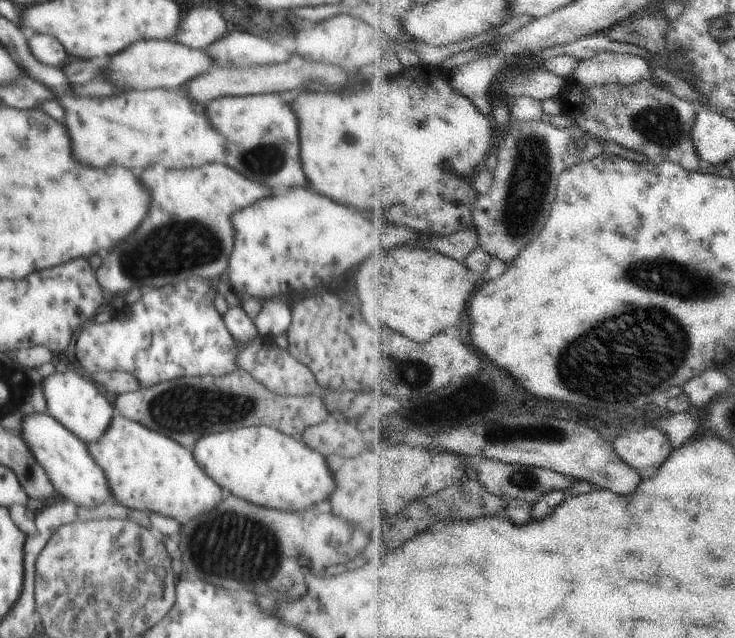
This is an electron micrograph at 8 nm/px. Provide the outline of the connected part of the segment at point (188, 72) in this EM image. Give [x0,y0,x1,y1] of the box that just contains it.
[103,38,214,91]

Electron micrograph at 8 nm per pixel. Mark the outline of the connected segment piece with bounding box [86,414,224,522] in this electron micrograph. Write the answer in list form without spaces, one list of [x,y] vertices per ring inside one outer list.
[[[120,414],[112,416],[111,425],[99,441],[86,446],[108,478],[114,503],[188,522],[216,509],[222,502],[224,491],[198,466],[192,451]]]

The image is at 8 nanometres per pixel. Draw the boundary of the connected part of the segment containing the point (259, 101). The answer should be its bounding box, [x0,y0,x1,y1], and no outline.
[204,93,310,195]

